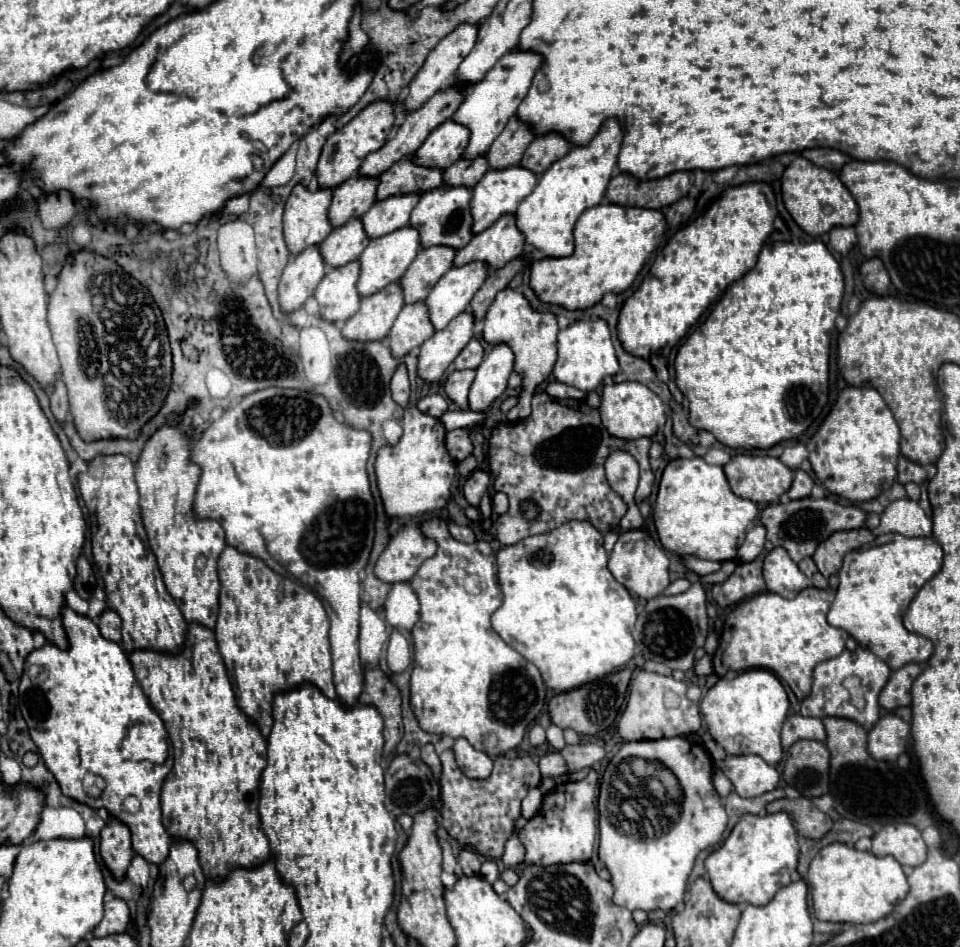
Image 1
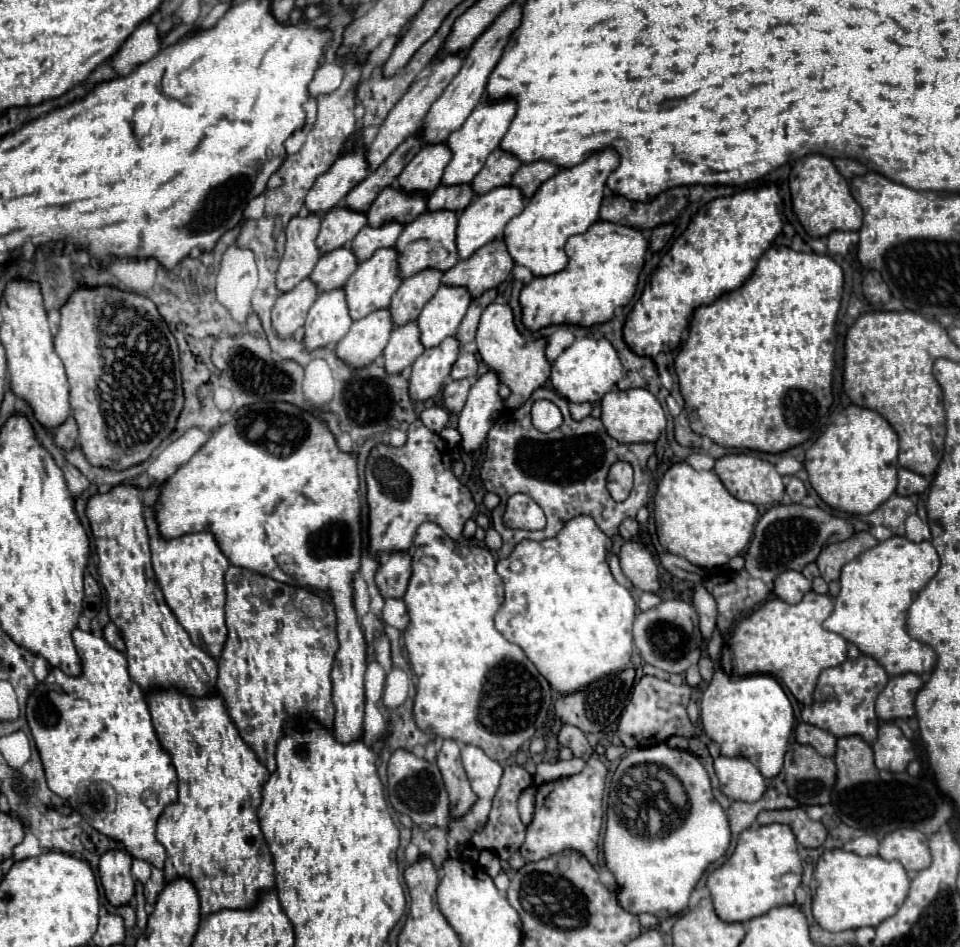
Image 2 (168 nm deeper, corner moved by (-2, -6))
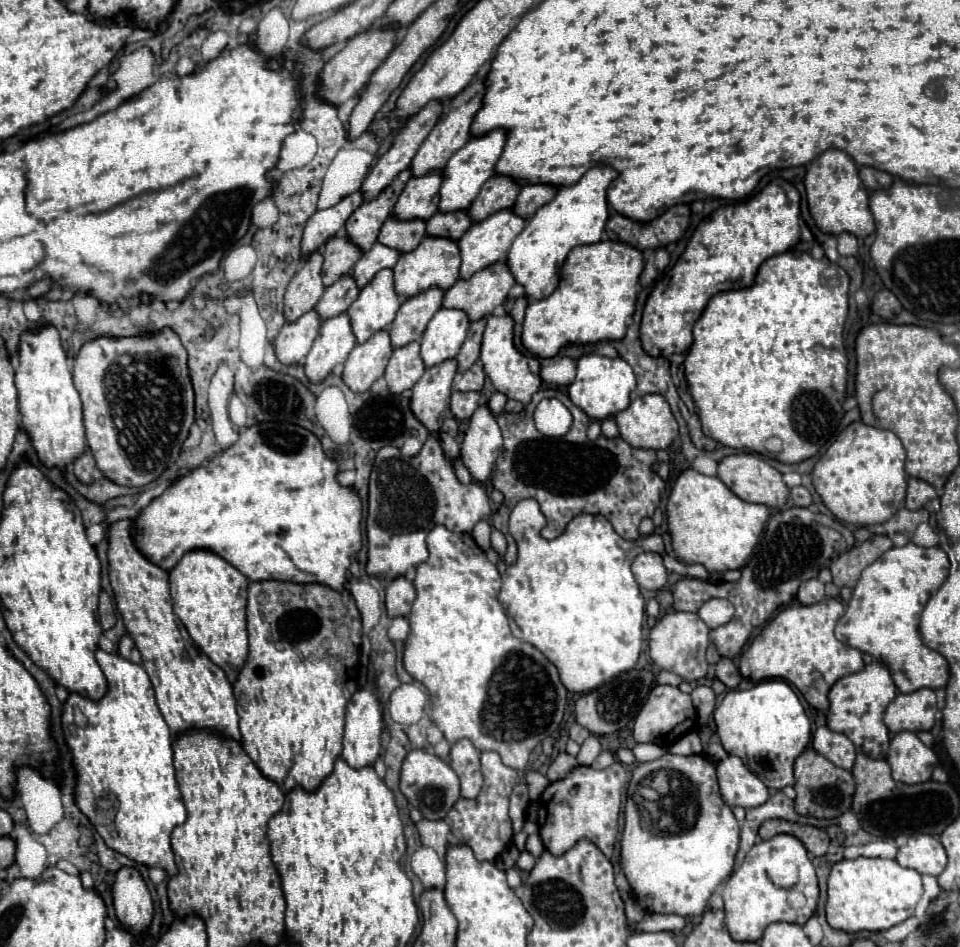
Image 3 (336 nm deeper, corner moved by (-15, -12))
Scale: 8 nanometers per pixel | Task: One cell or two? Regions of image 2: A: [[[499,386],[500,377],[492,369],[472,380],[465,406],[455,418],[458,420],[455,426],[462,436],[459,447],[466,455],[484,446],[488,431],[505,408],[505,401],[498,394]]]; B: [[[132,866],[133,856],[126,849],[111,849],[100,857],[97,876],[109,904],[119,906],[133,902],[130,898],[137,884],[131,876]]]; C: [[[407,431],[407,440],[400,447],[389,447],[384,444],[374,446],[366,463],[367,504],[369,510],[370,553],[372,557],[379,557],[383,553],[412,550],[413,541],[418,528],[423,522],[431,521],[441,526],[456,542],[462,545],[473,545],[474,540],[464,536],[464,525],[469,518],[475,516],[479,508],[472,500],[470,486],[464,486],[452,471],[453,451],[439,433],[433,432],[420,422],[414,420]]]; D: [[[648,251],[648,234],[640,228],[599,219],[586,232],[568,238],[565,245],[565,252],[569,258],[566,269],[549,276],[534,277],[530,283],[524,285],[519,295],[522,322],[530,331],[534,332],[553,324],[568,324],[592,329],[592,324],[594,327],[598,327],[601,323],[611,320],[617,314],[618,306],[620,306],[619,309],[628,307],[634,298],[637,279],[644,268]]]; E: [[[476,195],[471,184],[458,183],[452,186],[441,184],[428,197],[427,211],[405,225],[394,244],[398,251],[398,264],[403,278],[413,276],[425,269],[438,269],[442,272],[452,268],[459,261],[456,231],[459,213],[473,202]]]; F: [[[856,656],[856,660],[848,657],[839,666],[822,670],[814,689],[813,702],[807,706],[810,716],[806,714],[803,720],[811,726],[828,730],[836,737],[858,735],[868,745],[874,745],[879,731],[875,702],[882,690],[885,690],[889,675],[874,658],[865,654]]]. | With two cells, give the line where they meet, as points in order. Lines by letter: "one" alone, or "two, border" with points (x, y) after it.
A: one
B: one
C: one
D: one
E: two, border (428, 210), (451, 209), (457, 214)
F: one

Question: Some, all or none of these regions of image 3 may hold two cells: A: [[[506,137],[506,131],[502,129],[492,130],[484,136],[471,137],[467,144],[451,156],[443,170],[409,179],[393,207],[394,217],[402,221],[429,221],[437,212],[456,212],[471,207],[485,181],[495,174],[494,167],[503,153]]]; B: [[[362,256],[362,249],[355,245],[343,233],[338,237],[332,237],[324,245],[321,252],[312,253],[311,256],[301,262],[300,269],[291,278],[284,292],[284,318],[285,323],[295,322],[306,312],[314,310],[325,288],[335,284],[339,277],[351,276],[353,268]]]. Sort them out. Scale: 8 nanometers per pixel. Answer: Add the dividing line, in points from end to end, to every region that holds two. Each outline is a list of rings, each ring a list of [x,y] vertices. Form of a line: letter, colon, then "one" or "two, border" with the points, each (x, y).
A: two, border (440, 170), (441, 181), (438, 189), (438, 211)
B: two, border (321, 252), (321, 281), (326, 286)

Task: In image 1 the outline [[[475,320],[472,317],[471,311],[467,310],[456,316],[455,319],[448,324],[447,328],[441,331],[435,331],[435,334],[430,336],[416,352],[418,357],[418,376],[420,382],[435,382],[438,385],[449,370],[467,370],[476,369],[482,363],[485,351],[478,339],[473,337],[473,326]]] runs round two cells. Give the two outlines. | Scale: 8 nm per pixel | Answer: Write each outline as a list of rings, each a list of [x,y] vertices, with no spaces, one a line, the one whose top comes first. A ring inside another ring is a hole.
[[[467,310],[456,316],[447,328],[435,331],[416,352],[420,382],[435,382],[438,385],[449,372],[454,359],[466,344],[473,339],[475,320]]]
[[[471,339],[462,352],[456,356],[453,364],[451,364],[450,370],[467,370],[476,369],[482,363],[485,351],[482,348],[480,341],[478,339]]]

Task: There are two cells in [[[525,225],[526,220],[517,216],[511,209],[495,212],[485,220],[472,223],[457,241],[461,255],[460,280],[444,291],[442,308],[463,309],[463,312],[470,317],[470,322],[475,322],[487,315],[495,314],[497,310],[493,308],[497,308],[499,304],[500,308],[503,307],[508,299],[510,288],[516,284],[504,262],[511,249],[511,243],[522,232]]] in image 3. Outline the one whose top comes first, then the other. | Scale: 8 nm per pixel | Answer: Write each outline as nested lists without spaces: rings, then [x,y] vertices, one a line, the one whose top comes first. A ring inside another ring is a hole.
[[[511,209],[495,212],[495,214],[491,214],[485,220],[472,223],[461,239],[457,241],[461,255],[460,279],[468,280],[473,274],[480,272],[487,266],[504,263],[511,249],[511,243],[522,232],[525,225],[526,220],[517,216]]]
[[[498,263],[487,266],[487,268],[473,274],[468,280],[457,280],[453,287],[444,291],[442,308],[463,309],[463,312],[470,317],[470,322],[475,322],[487,315],[495,314],[497,310],[493,310],[493,308],[497,308],[499,304],[500,308],[503,307],[508,299],[508,292],[514,284],[516,284],[515,279],[506,264]]]

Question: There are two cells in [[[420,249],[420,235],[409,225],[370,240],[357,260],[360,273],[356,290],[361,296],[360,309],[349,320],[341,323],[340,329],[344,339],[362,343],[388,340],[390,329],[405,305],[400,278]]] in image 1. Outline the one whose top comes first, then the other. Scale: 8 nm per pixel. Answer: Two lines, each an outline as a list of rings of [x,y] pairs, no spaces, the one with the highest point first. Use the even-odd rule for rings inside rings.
[[[409,225],[400,228],[400,230],[390,232],[386,236],[370,240],[370,243],[367,244],[357,260],[360,268],[356,284],[358,295],[361,298],[365,298],[365,296],[376,294],[376,292],[387,288],[388,284],[399,282],[420,249],[420,235],[417,230],[409,227]]]
[[[400,283],[388,284],[376,294],[361,298],[358,312],[341,323],[341,334],[346,340],[362,343],[386,341],[404,305]]]

